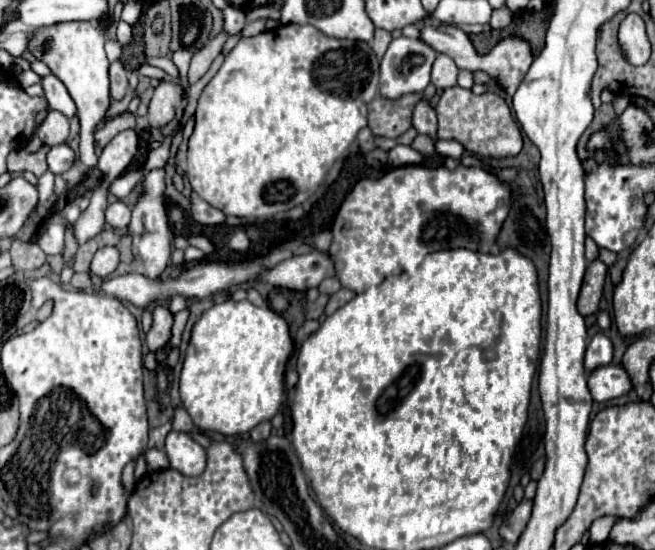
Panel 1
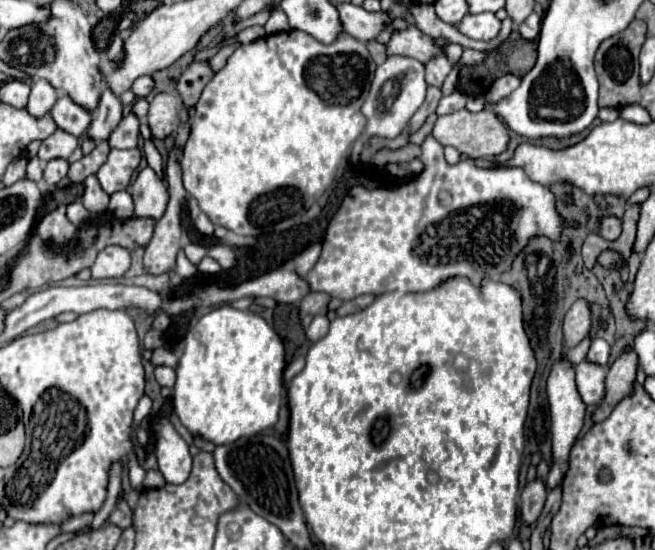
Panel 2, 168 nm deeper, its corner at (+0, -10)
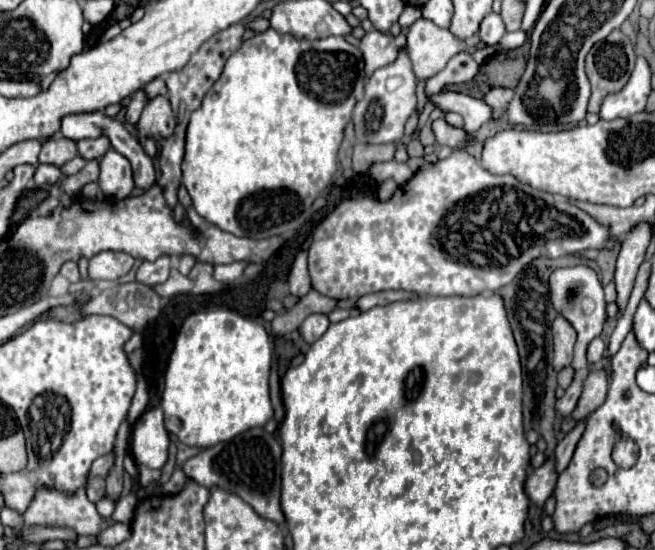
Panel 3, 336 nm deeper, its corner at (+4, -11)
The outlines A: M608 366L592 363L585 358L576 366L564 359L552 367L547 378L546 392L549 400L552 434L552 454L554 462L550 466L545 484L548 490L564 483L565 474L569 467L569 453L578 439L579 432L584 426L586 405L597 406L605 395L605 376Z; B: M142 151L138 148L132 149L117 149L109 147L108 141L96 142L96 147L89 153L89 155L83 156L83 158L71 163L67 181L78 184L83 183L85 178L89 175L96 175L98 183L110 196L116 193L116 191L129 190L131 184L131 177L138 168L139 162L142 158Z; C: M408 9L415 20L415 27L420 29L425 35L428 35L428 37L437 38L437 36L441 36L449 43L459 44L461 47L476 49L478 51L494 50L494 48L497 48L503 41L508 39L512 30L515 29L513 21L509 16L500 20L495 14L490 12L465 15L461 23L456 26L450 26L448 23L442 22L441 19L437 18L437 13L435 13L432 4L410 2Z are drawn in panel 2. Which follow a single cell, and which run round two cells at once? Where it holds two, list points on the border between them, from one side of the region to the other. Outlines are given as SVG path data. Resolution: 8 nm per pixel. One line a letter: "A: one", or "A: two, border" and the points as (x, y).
A: two, border (574, 366), (576, 391), (580, 399), (586, 404)
B: two, border (112, 148), (96, 171), (96, 174)
C: two, border (502, 20), (498, 34), (487, 41), (473, 39), (461, 32), (456, 26)

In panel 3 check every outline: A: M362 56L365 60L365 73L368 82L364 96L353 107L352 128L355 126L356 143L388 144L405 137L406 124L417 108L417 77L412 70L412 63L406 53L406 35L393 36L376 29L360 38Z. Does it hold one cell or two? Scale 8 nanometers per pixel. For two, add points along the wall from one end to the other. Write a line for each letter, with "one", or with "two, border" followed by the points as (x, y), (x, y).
A: two, border (405, 51), (402, 50), (394, 60), (379, 67), (369, 76)

